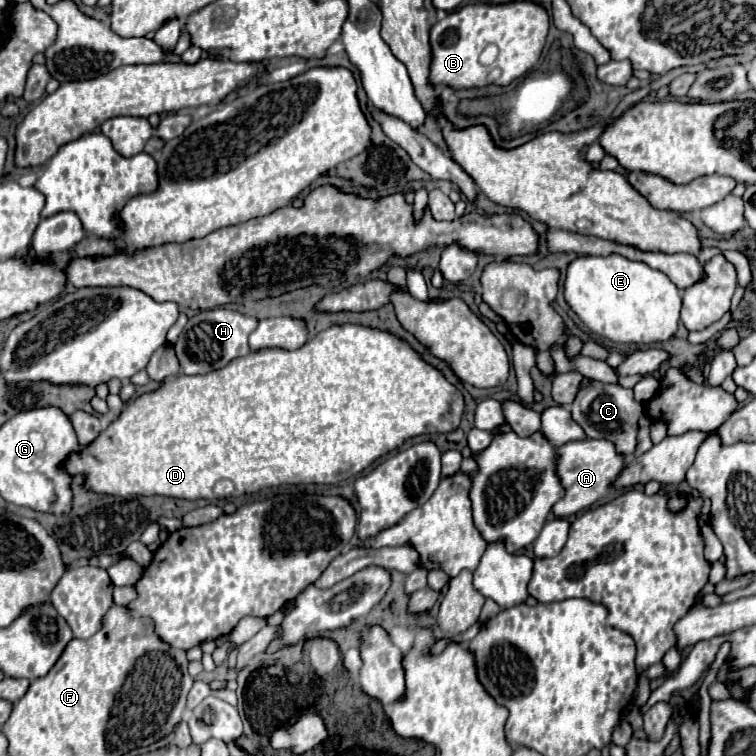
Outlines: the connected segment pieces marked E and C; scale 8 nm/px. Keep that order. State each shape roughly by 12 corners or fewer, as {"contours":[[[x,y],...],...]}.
{"contours":[[[622,255],[574,259],[564,297],[614,343],[662,343],[680,289]],[[590,381],[570,405],[590,439],[624,455],[644,413],[632,389]]]}

